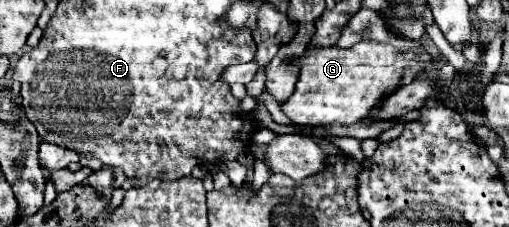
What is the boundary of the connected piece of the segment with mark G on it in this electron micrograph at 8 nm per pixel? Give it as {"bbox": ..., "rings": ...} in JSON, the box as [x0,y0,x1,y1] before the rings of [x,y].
{"bbox":[281,42,435,124],"rings":[[[359,42],[351,48],[315,48],[309,50],[309,54],[301,56],[295,60],[295,64],[299,66],[299,80],[295,84],[293,94],[281,104],[281,110],[287,118],[291,118],[297,124],[355,124],[361,122],[367,116],[367,110],[371,110],[371,106],[383,96],[393,92],[395,88],[399,88],[401,84],[411,82],[411,78],[415,78],[415,74],[419,72],[429,72],[435,74],[435,66],[431,66],[433,58],[427,52],[397,52],[393,46],[389,44],[377,44],[377,42]]]}

